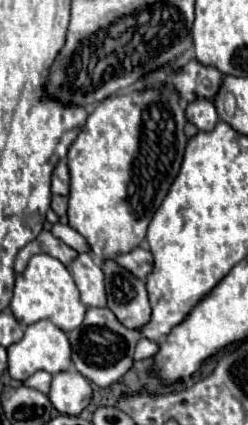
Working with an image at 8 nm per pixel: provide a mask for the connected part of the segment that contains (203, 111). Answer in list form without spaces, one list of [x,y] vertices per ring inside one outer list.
[[[198,97],[186,107],[186,119],[198,129],[214,129],[214,125],[218,123],[218,113],[210,99]]]

